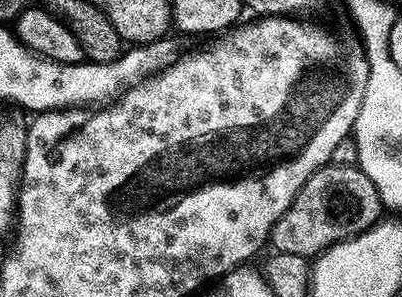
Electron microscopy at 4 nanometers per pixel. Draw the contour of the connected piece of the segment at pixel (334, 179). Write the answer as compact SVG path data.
M325 164L304 182L292 206L274 223L269 243L274 252L314 258L319 253L377 223L384 212L382 195L361 168L350 164Z

